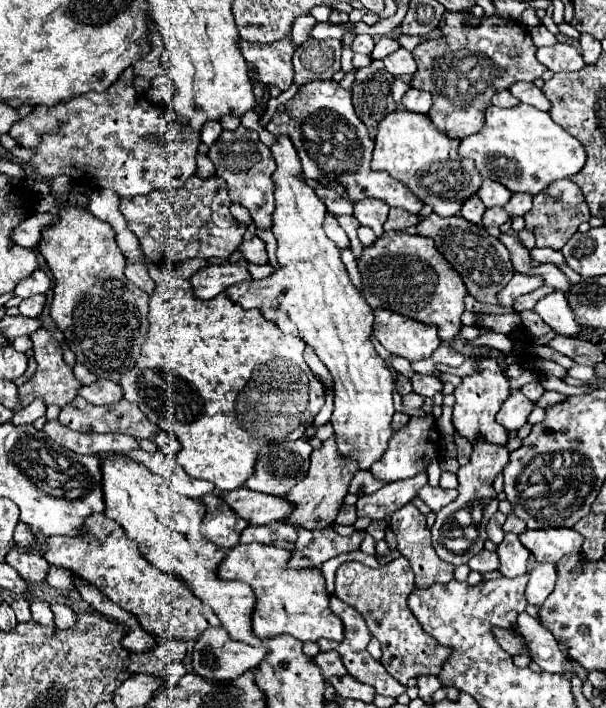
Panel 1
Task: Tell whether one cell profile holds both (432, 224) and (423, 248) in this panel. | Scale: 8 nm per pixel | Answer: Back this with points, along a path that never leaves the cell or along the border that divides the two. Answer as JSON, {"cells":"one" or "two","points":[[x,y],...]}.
{"cells":"two","points":[[418,233],[420,236],[425,236],[434,241],[436,250],[462,277],[462,282],[466,285],[468,294]]}

